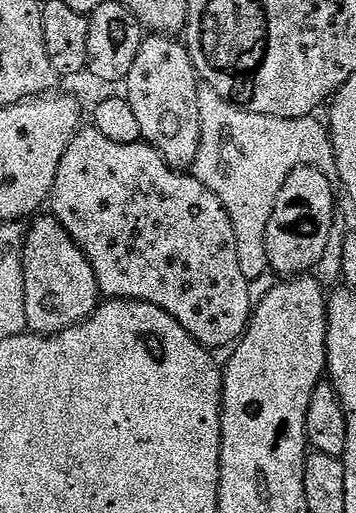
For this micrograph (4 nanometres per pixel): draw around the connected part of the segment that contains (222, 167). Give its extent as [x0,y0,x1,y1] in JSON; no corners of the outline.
[192,83,338,283]

